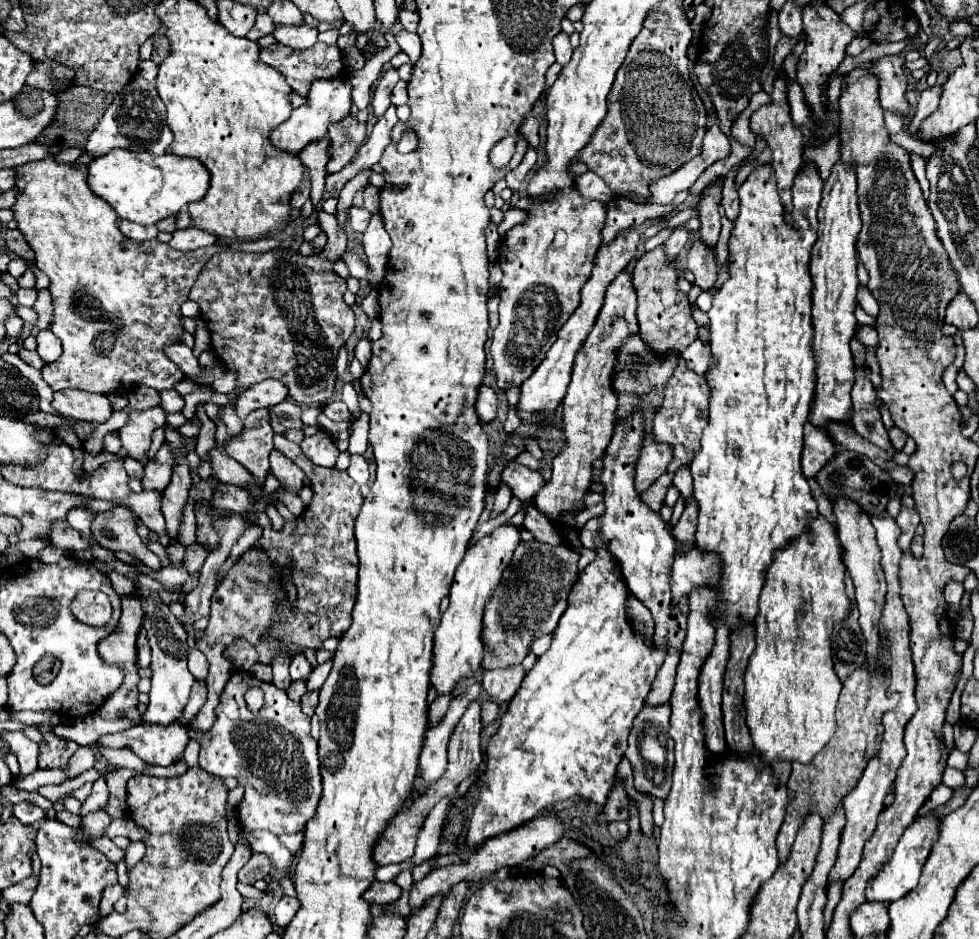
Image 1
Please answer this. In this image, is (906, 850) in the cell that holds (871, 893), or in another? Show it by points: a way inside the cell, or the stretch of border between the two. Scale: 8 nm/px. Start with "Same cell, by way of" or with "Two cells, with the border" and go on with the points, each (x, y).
Same cell, by way of (872, 895)

